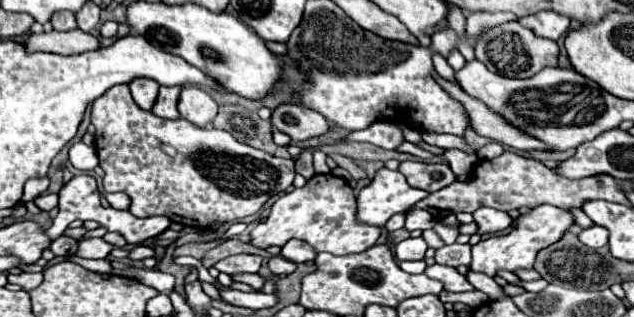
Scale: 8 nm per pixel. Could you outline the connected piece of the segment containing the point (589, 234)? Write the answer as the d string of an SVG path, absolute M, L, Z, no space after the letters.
M591 226L579 234L579 240L589 248L601 248L607 244L607 230L603 226Z

